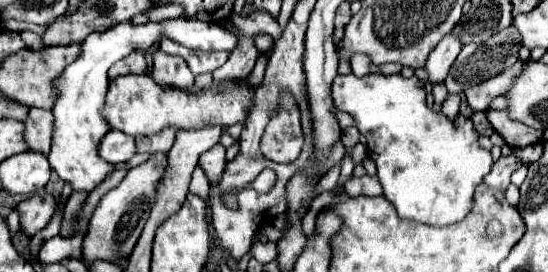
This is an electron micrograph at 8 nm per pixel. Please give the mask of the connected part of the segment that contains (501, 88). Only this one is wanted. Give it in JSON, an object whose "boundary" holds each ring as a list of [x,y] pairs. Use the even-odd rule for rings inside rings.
{"boundary":[[[515,62],[513,68],[509,70],[503,70],[497,78],[493,80],[487,80],[487,82],[481,82],[477,86],[471,86],[469,90],[465,90],[465,98],[467,98],[467,104],[473,108],[473,110],[487,110],[489,102],[503,94],[507,88],[509,88],[509,82],[513,82],[513,78],[521,72],[521,66],[523,62]]]}

